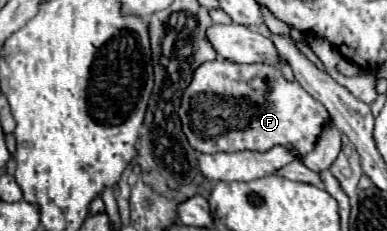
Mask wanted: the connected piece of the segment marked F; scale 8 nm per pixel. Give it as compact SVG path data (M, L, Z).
M232 60L204 62L194 70L192 82L182 94L178 116L190 146L198 152L268 152L274 146L284 146L300 160L316 148L320 132L330 122L330 112L324 104L314 100L298 80L286 80L280 68L272 64L238 64Z

